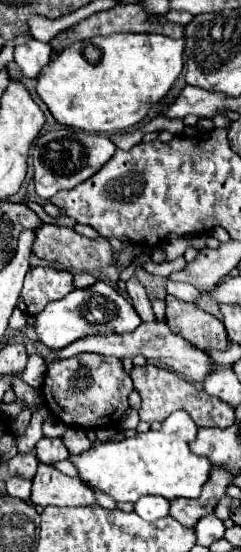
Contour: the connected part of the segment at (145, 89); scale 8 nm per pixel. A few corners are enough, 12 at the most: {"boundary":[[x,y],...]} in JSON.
{"boundary":[[93,37],[37,77],[57,123],[137,125],[183,69],[183,39]]}

